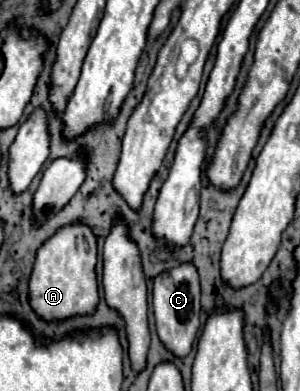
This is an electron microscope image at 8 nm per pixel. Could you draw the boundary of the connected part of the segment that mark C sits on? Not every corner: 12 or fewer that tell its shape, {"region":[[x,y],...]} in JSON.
{"region":[[192,262],[154,278],[160,340],[186,356],[200,328]]}

